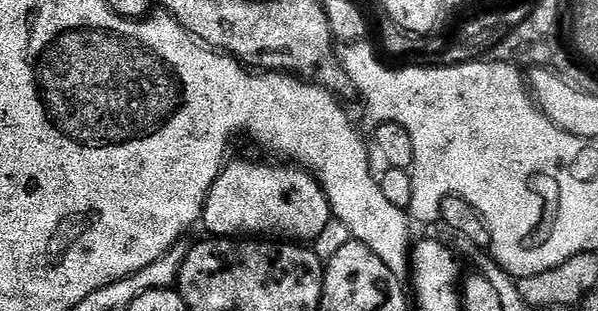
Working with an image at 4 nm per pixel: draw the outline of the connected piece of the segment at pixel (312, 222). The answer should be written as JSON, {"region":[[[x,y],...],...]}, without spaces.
{"region":[[[256,161],[229,162],[208,191],[202,225],[215,238],[263,237],[313,241],[332,220],[324,190],[311,172],[292,165]]]}

